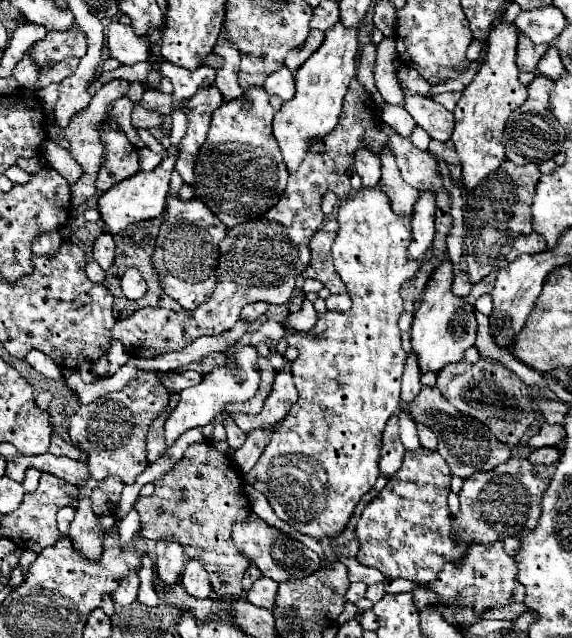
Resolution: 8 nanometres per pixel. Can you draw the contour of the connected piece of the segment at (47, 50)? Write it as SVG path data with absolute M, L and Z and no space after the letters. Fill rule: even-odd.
M74 21L72 31L52 31L40 43L34 43L30 57L38 69L44 69L66 57L84 57L86 49L88 39Z

